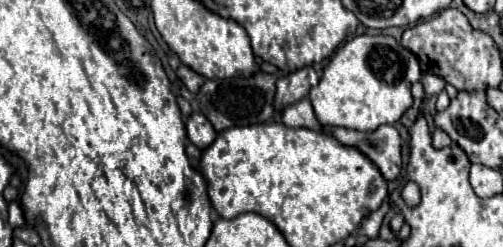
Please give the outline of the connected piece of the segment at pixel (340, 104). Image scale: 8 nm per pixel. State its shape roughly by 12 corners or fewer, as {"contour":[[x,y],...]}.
{"contour":[[356,35],[310,89],[320,125],[374,131],[422,71],[394,37]]}

